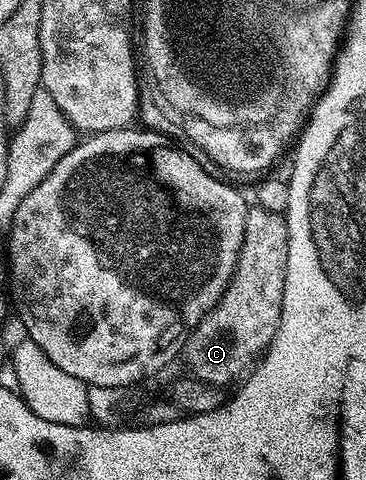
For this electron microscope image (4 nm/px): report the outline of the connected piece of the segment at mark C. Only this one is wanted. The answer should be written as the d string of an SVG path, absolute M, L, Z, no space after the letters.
M258 207L248 208L243 247L239 252L239 263L235 268L235 274L231 277L223 298L199 321L198 325L190 330L191 338L189 338L189 333L185 341L185 357L187 353L187 361L191 364L189 373L196 381L220 387L227 387L230 381L238 382L271 344L271 340L275 338L275 333L279 330L288 255L289 235L287 234L286 216Z

